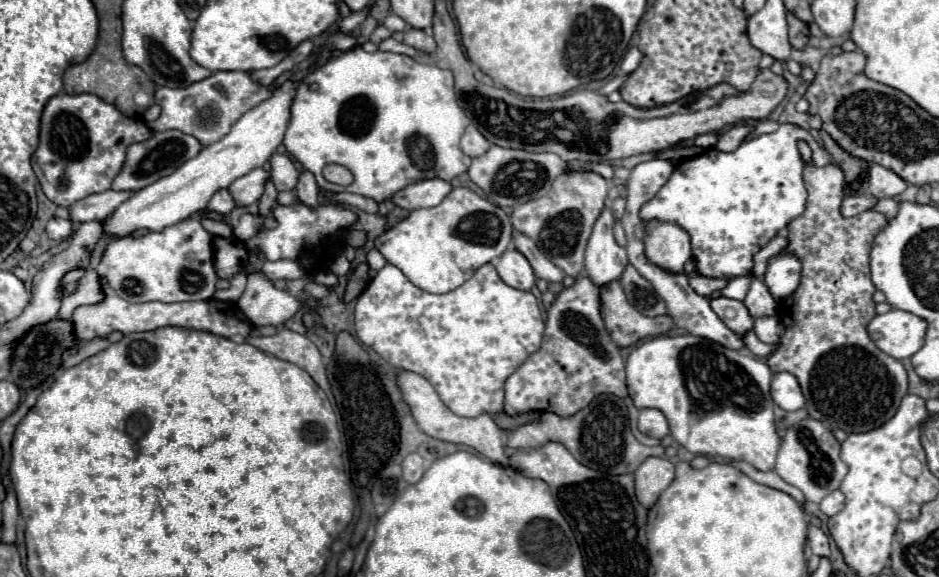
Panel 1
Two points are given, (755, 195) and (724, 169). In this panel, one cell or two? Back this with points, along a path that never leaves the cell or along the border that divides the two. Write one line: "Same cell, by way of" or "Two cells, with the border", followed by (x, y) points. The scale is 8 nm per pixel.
Same cell, by way of (739, 185)

